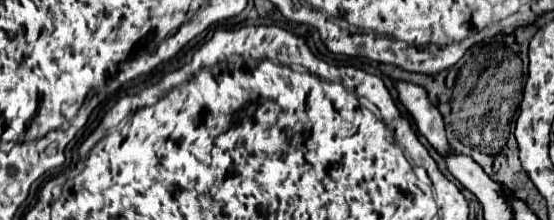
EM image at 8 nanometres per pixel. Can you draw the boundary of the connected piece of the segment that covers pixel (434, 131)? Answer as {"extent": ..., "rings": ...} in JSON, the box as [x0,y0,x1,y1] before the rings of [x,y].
{"extent":[395,82,453,158],"rings":[[[395,82],[395,86],[399,92],[399,100],[411,112],[413,120],[417,122],[419,132],[437,150],[437,154],[443,158],[453,154],[453,148],[449,146],[449,142],[445,138],[445,126],[443,126],[441,112],[429,102],[427,92],[421,86],[409,84],[409,82]]]}

